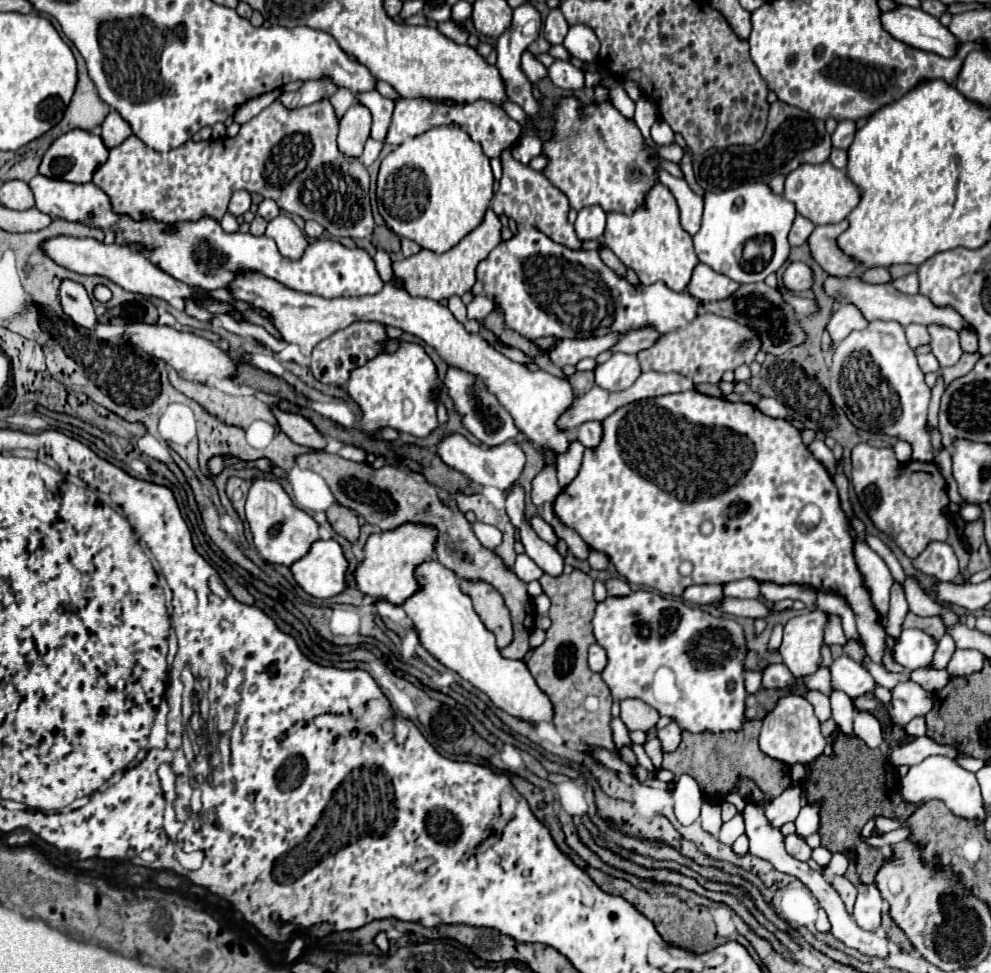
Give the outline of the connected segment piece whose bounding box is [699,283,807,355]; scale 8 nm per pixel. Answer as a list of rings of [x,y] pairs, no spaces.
[[[753,283],[753,285],[741,285],[735,295],[731,295],[725,301],[717,303],[703,303],[701,313],[715,313],[733,321],[739,321],[741,325],[747,325],[755,329],[761,341],[761,349],[771,355],[783,355],[791,347],[803,345],[807,341],[807,333],[799,325],[799,319],[795,315],[795,309],[783,299],[779,289],[771,289],[765,283]]]

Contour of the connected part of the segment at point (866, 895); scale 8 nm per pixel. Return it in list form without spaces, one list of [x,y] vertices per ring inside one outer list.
[[[861,885],[859,895],[853,909],[853,919],[861,929],[873,929],[881,923],[881,911],[883,911],[883,899],[875,885]]]

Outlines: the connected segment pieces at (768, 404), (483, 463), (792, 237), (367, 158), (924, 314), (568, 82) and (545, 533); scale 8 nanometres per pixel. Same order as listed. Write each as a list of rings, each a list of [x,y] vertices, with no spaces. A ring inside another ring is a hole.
[[[771,397],[761,399],[759,405],[757,405],[757,409],[763,411],[765,415],[775,417],[775,419],[787,419],[787,417],[789,417],[789,411],[785,409],[785,405],[781,405],[779,401],[775,401],[775,399],[771,399]]]
[[[451,433],[445,435],[439,445],[437,445],[437,455],[453,469],[461,471],[463,475],[467,475],[473,483],[477,485],[493,485],[501,491],[511,489],[511,485],[519,479],[523,467],[525,467],[525,453],[523,449],[519,449],[519,445],[515,441],[507,441],[503,445],[497,445],[493,449],[485,449],[481,445],[473,445],[471,441],[467,441],[461,433]]]
[[[797,215],[795,223],[793,223],[793,229],[791,229],[791,233],[789,233],[789,243],[791,243],[793,247],[799,247],[799,245],[807,243],[807,237],[811,235],[811,229],[815,229],[815,225],[813,225],[811,221],[807,221],[805,217]]]
[[[369,139],[367,145],[365,145],[365,151],[363,151],[363,155],[361,155],[361,163],[363,163],[365,167],[369,167],[369,165],[379,157],[381,149],[383,149],[383,143],[381,143],[381,141]]]
[[[829,277],[825,281],[825,291],[829,295],[833,295],[837,301],[843,301],[843,303],[853,303],[861,309],[861,313],[865,315],[867,321],[897,321],[901,323],[903,327],[911,325],[911,323],[919,323],[919,325],[939,325],[939,327],[949,327],[949,329],[955,329],[955,331],[961,331],[961,329],[967,329],[971,325],[967,325],[967,321],[963,321],[963,315],[955,313],[955,309],[951,309],[949,305],[947,307],[937,307],[935,303],[931,303],[931,299],[923,297],[921,293],[917,295],[905,295],[905,293],[899,293],[891,283],[883,283],[883,285],[871,285],[871,283],[865,283],[861,281],[859,277],[853,277],[853,279],[837,279],[837,277]]]
[[[555,61],[549,67],[549,77],[559,89],[565,89],[565,91],[585,89],[585,73],[567,61]]]
[[[533,517],[533,519],[531,519],[531,527],[533,527],[533,531],[535,531],[543,541],[547,541],[547,543],[553,545],[553,547],[557,545],[559,539],[555,537],[555,531],[553,531],[551,525],[547,525],[541,517]]]

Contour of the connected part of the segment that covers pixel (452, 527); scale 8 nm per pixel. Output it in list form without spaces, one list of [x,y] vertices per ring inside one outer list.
[[[327,451],[301,455],[297,459],[297,465],[301,469],[311,469],[319,473],[331,487],[331,493],[335,495],[337,503],[353,509],[357,515],[365,517],[367,523],[371,525],[377,525],[377,527],[381,525],[381,529],[395,529],[403,523],[425,523],[425,525],[437,527],[439,539],[437,539],[435,551],[437,551],[439,563],[455,571],[457,577],[461,579],[487,581],[503,595],[505,605],[511,611],[515,639],[509,647],[501,649],[501,655],[507,659],[525,659],[529,651],[529,635],[535,627],[535,611],[533,611],[533,603],[525,583],[517,579],[517,575],[511,569],[507,569],[493,551],[485,549],[477,541],[471,529],[471,523],[465,519],[461,511],[449,509],[447,505],[443,505],[437,489],[429,485],[429,481],[423,475],[405,471],[399,465],[385,465],[381,469],[373,469],[369,463],[353,463]]]

